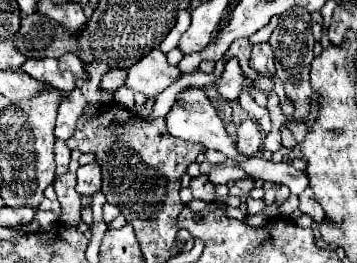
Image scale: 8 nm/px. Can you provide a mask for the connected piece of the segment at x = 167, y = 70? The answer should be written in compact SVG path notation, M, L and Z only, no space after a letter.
M153 49L147 57L129 67L125 85L147 97L155 97L171 83L175 83L181 75L183 73L177 67L167 63L167 57L159 49Z

